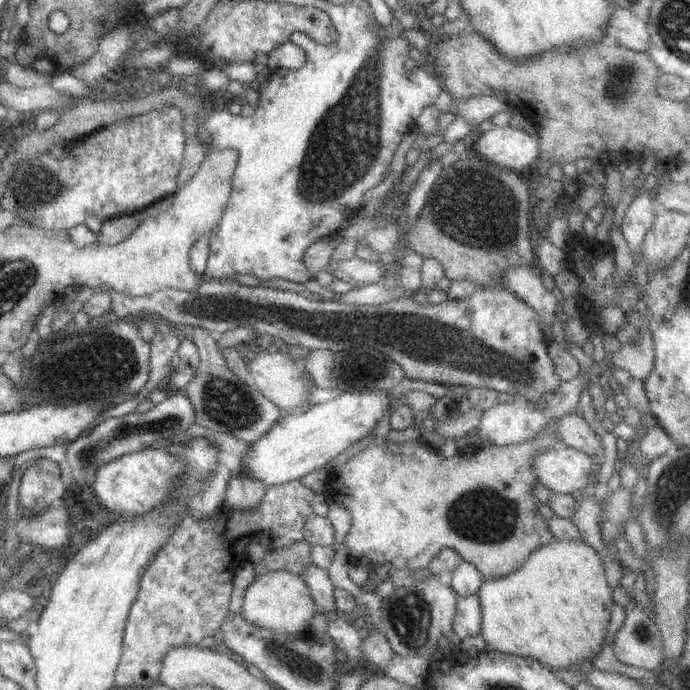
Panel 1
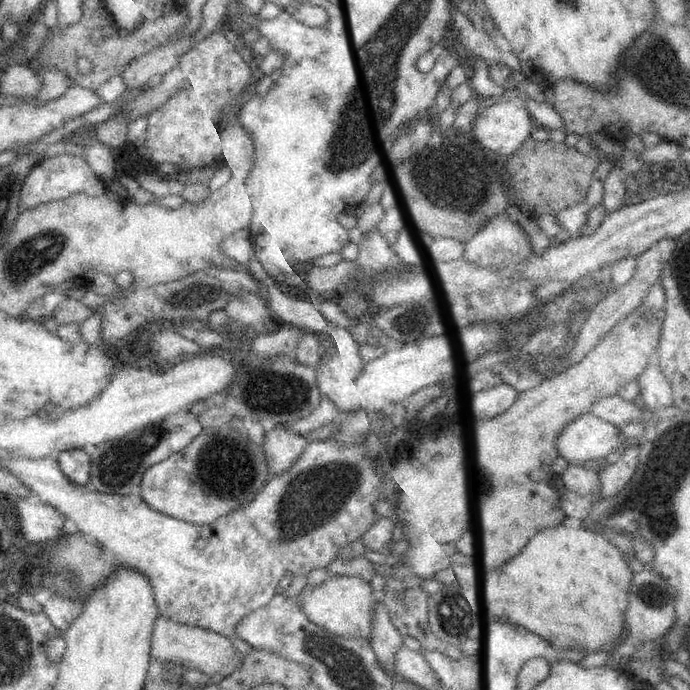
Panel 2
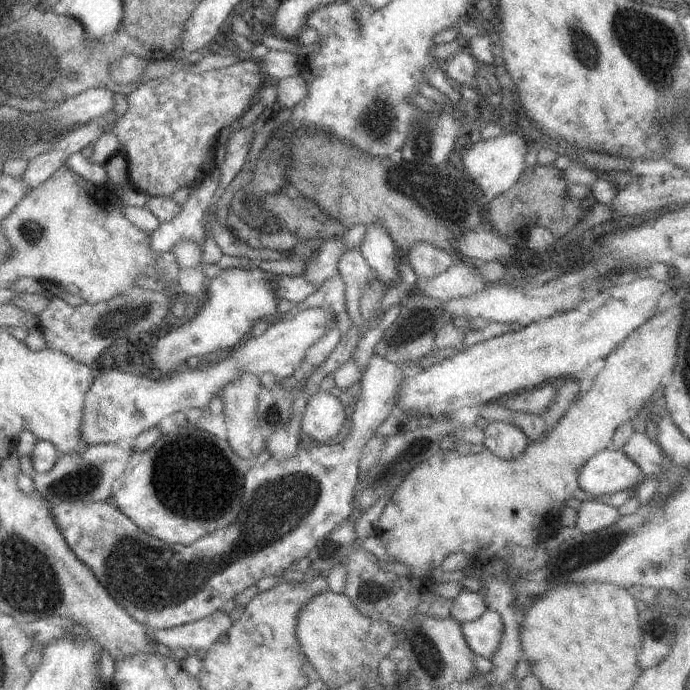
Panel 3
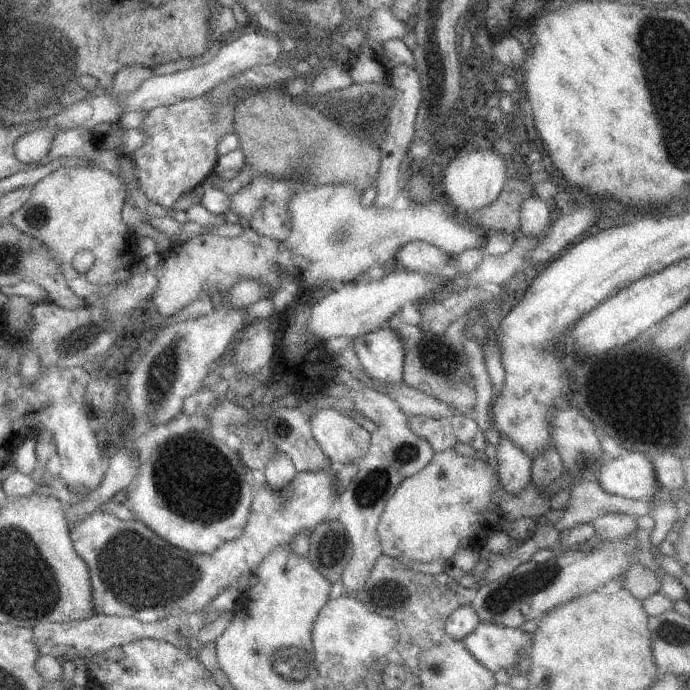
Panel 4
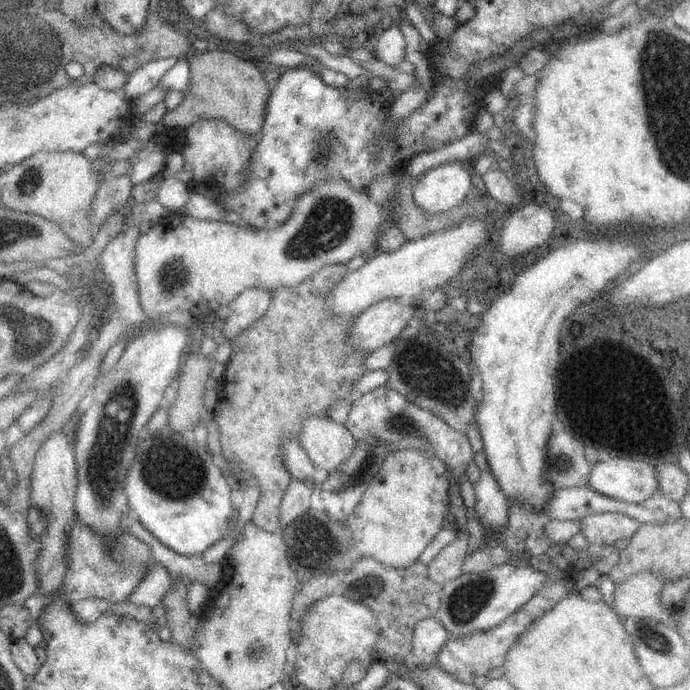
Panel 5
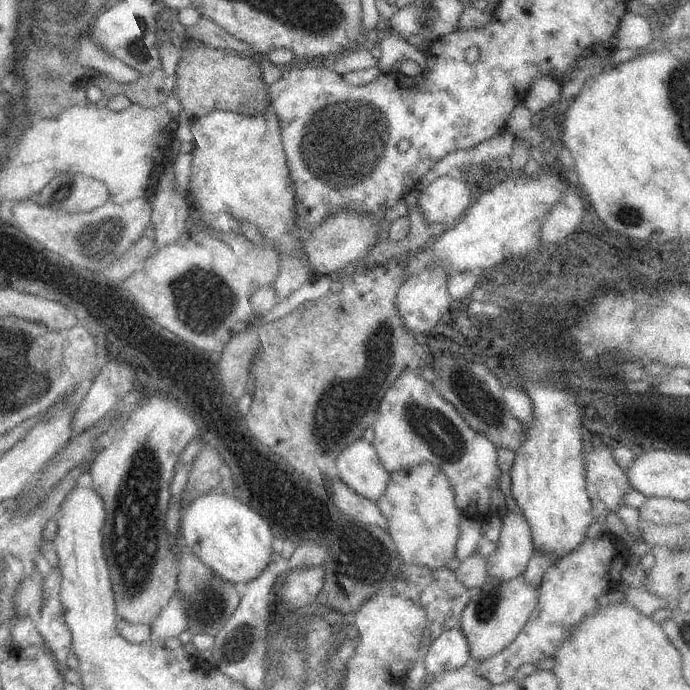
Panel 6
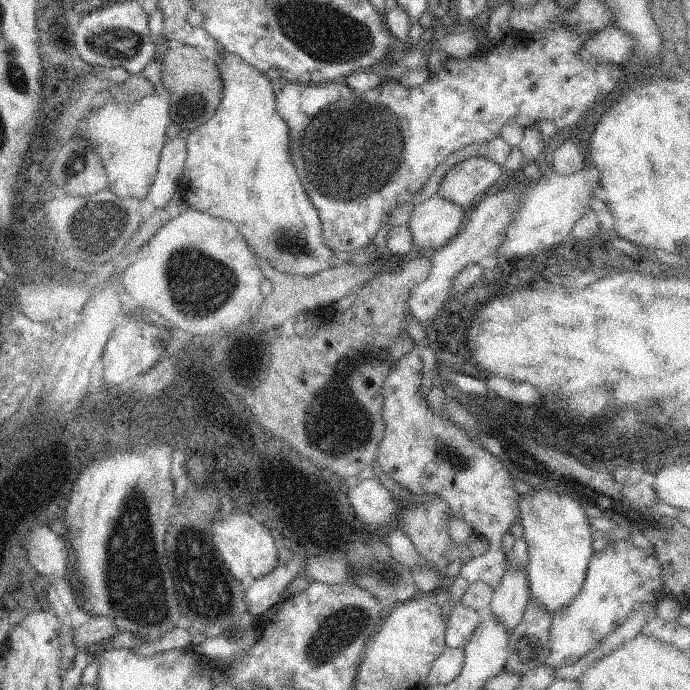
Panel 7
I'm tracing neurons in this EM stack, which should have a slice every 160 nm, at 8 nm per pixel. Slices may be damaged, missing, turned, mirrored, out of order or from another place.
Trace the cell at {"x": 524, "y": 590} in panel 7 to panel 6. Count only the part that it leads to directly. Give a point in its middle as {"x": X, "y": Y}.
{"x": 506, "y": 562}

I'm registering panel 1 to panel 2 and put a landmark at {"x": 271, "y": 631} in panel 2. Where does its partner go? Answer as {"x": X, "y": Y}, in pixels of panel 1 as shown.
{"x": 233, "y": 632}

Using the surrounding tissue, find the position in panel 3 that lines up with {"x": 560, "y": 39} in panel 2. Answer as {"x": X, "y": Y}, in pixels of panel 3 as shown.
{"x": 563, "y": 70}

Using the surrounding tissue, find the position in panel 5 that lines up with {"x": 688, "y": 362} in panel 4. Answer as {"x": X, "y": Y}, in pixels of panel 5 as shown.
{"x": 664, "y": 361}

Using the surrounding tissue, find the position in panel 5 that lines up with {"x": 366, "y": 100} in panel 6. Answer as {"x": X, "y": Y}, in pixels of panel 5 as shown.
{"x": 353, "y": 102}

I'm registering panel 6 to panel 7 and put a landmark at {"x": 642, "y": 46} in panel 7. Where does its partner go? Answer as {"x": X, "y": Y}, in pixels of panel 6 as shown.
{"x": 638, "y": 36}

